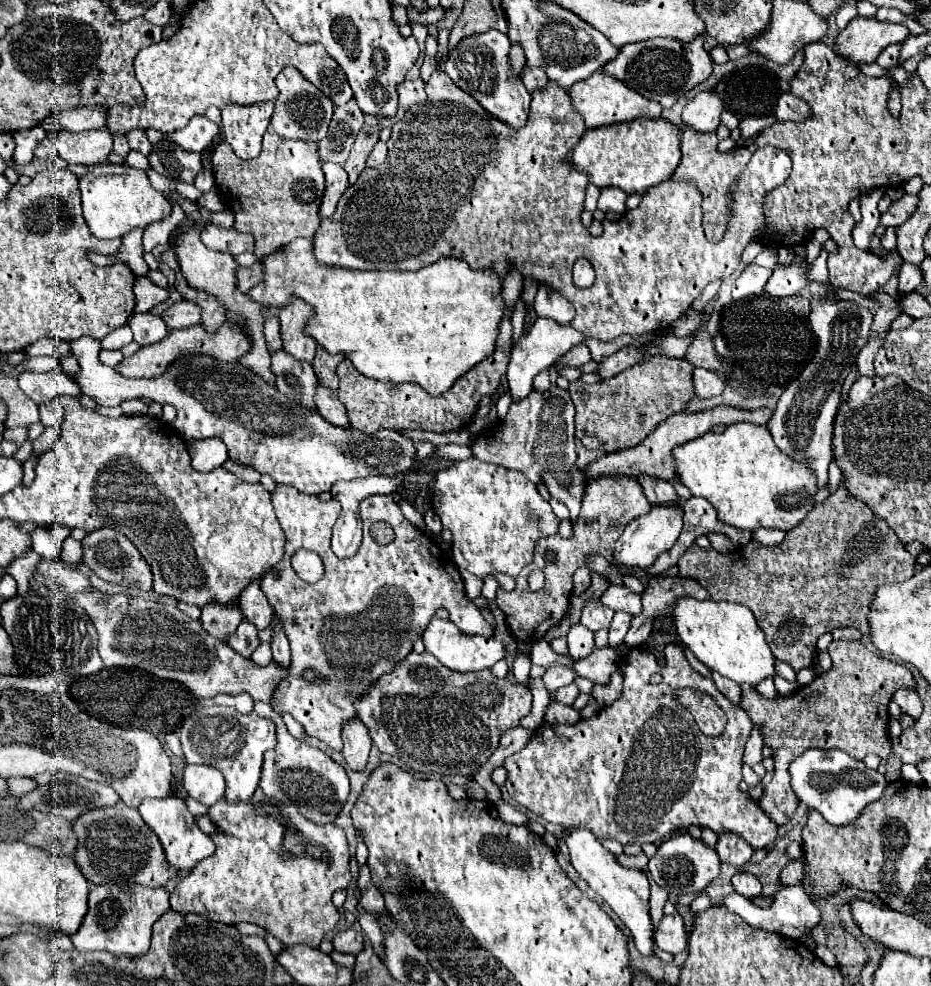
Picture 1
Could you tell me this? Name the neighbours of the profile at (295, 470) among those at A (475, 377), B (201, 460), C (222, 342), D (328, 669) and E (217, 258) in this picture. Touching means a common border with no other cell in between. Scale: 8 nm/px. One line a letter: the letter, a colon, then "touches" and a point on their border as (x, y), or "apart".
A: touches (373, 432)
B: touches (213, 437)
C: touches (171, 362)
D: touches (298, 489)
E: touches (255, 372)

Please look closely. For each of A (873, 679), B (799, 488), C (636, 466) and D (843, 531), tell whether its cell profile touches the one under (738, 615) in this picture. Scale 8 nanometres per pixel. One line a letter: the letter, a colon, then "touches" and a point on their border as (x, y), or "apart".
A: touches (748, 683)
B: apart
C: apart
D: touches (755, 619)

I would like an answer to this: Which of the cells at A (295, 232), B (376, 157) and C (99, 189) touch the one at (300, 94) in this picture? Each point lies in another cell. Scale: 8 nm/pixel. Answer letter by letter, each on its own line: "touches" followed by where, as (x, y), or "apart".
A: touches (291, 139)
B: apart
C: apart

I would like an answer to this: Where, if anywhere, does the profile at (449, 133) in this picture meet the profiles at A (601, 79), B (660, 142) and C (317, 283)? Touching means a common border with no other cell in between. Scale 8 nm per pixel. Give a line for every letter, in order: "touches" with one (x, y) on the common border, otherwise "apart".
A: touches (577, 109)
B: touches (570, 161)
C: touches (402, 270)

